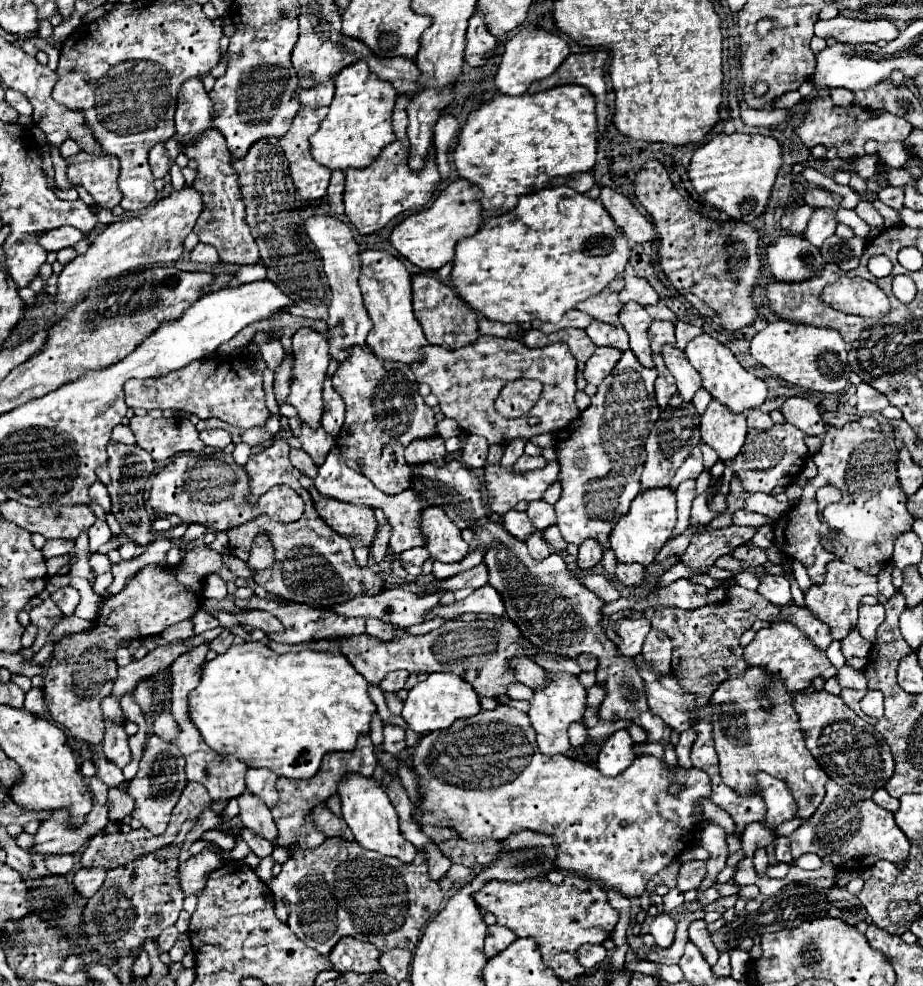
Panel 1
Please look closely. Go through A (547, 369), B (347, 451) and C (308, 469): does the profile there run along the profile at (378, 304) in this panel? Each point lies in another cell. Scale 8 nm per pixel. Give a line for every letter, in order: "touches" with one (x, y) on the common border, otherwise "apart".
A: touches (422, 356)
B: touches (385, 360)
C: apart

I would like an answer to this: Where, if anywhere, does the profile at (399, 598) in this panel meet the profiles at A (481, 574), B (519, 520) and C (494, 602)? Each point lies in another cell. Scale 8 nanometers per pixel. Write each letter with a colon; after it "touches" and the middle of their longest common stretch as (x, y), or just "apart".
A: touches (431, 593)
B: apart
C: touches (428, 610)

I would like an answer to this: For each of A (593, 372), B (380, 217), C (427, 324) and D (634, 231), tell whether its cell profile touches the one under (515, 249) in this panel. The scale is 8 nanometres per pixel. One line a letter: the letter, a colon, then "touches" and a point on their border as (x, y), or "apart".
A: apart
B: apart
C: touches (462, 300)
D: touches (614, 222)

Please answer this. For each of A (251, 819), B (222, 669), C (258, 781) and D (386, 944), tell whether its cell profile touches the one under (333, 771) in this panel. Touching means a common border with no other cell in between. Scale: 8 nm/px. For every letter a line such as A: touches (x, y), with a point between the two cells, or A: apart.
A: touches (275, 825)
B: touches (322, 760)
C: touches (277, 792)
D: touches (308, 848)

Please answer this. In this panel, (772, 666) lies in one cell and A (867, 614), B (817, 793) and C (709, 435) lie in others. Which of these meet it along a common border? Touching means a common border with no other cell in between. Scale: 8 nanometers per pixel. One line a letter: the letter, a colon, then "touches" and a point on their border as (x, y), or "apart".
A: apart
B: touches (772, 675)
C: apart

